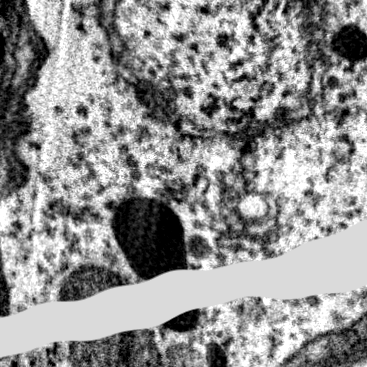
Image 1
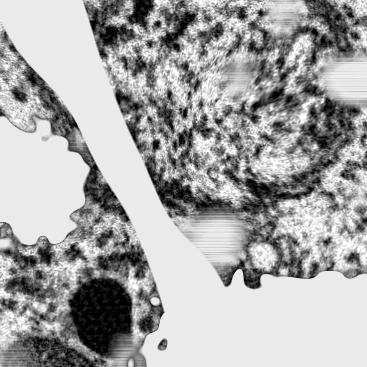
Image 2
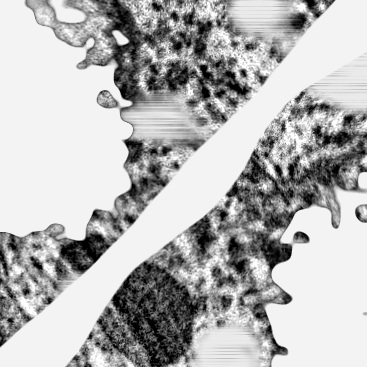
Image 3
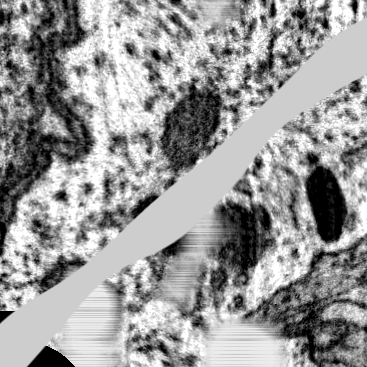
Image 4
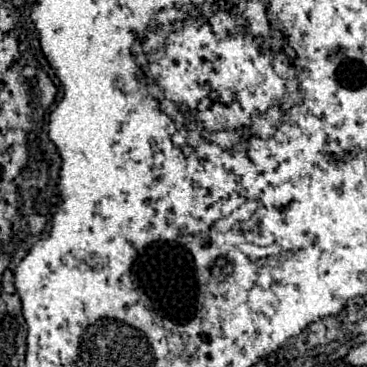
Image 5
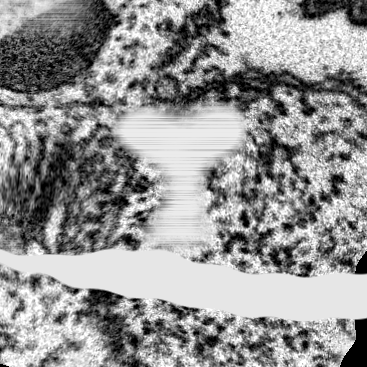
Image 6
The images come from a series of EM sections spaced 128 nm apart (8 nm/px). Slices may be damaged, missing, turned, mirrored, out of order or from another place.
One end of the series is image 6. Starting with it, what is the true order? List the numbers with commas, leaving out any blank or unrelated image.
6, 3, 2, 1, 5, 4

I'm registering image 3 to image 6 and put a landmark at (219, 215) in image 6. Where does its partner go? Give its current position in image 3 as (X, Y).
(248, 77)

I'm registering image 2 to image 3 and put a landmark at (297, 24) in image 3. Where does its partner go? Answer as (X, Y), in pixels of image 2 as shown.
(238, 102)

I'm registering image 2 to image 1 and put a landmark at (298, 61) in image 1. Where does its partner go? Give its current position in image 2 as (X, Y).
(286, 108)

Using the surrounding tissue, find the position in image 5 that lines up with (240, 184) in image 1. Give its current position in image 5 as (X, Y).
(252, 219)

